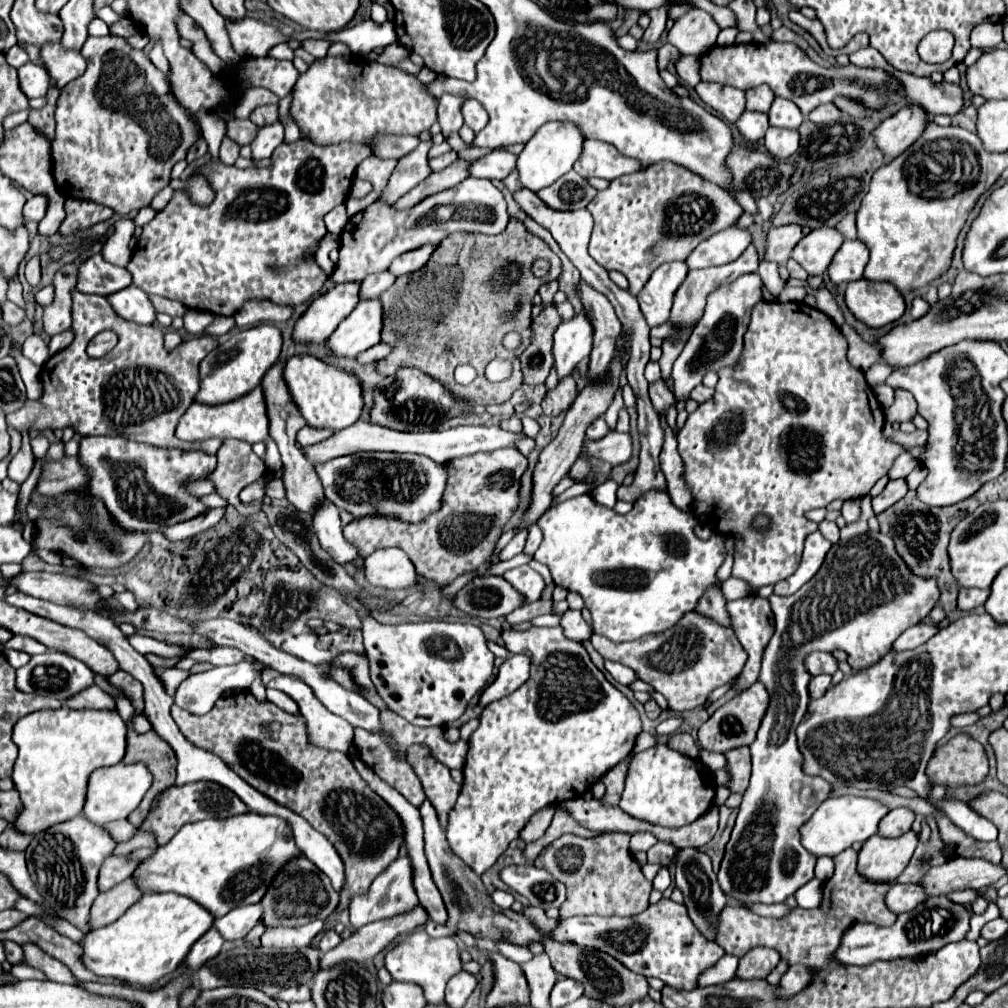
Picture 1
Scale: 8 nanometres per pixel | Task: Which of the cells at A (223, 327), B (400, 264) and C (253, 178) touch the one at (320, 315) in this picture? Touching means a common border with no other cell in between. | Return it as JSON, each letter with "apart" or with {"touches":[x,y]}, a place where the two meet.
{"A":"apart","B":"apart","C":{"touches":[316,295]}}

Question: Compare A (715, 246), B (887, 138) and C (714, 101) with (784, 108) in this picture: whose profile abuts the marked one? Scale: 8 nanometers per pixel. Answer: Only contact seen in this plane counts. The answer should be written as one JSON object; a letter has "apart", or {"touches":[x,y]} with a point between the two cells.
{"A":"apart","B":"apart","C":"apart"}

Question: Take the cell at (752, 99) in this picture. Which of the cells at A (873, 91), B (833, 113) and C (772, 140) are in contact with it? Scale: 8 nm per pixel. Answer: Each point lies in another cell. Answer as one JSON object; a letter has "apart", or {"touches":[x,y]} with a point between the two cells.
{"A":{"touches":[760,85]},"B":"apart","C":"apart"}

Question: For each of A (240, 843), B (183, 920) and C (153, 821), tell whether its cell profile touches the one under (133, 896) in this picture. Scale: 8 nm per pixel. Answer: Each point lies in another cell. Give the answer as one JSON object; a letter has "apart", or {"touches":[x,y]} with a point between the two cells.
{"A":{"touches":[136,885]},"B":{"touches":[119,916]},"C":"apart"}

